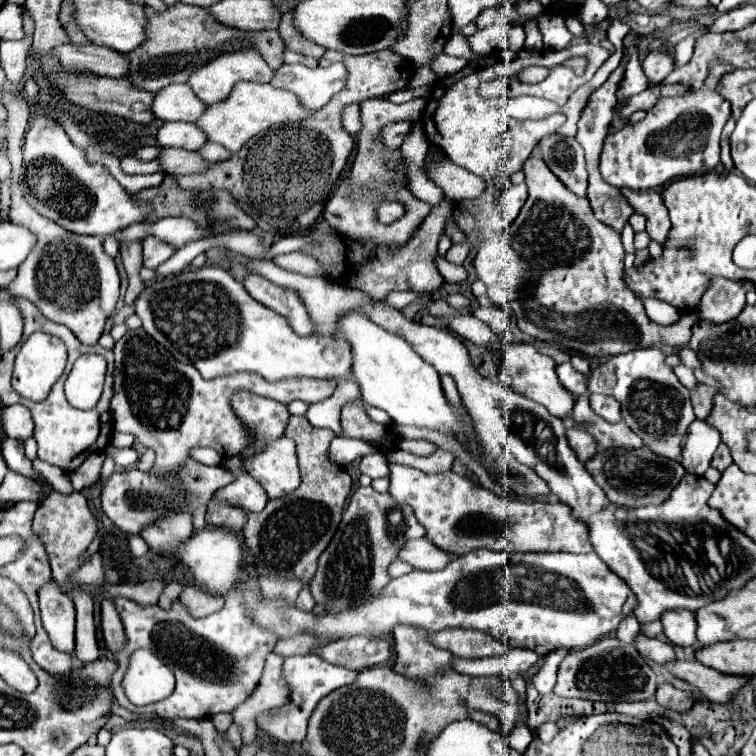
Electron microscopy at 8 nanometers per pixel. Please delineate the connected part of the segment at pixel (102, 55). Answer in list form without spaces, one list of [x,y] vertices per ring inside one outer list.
[[[62,45],[54,51],[54,55],[60,59],[62,67],[66,69],[88,69],[94,75],[106,75],[106,77],[126,77],[130,71],[130,61],[124,53],[118,53],[110,47],[102,45]]]

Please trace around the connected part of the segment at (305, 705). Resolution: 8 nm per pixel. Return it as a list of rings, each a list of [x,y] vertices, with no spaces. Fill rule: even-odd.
[[[308,653],[308,655],[288,657],[284,661],[284,675],[286,675],[286,681],[290,685],[290,701],[286,703],[288,711],[286,713],[262,713],[256,717],[256,725],[260,729],[264,729],[270,737],[274,737],[282,743],[300,743],[306,737],[306,725],[308,725],[308,719],[310,719],[314,707],[318,705],[318,701],[324,695],[328,695],[330,691],[334,691],[342,685],[354,683],[358,677],[358,671],[332,665],[332,663],[324,661],[322,657]]]

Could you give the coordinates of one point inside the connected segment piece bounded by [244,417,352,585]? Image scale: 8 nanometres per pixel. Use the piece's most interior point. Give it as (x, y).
(286, 539)

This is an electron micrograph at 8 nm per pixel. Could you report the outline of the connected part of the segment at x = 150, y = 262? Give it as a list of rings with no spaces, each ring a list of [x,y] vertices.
[[[146,237],[142,241],[142,247],[144,247],[144,267],[150,267],[150,269],[156,269],[164,261],[168,261],[176,251],[172,245],[168,245],[156,237]]]

